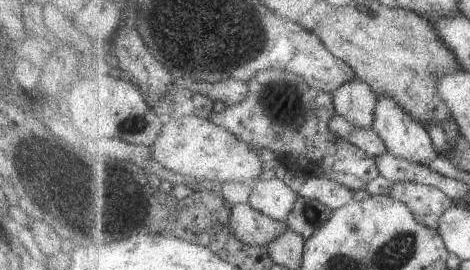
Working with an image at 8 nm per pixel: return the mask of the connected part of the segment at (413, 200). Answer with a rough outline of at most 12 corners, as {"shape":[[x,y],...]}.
{"shape":[[393,183],[388,196],[418,223],[438,229],[453,201],[441,189]]}

